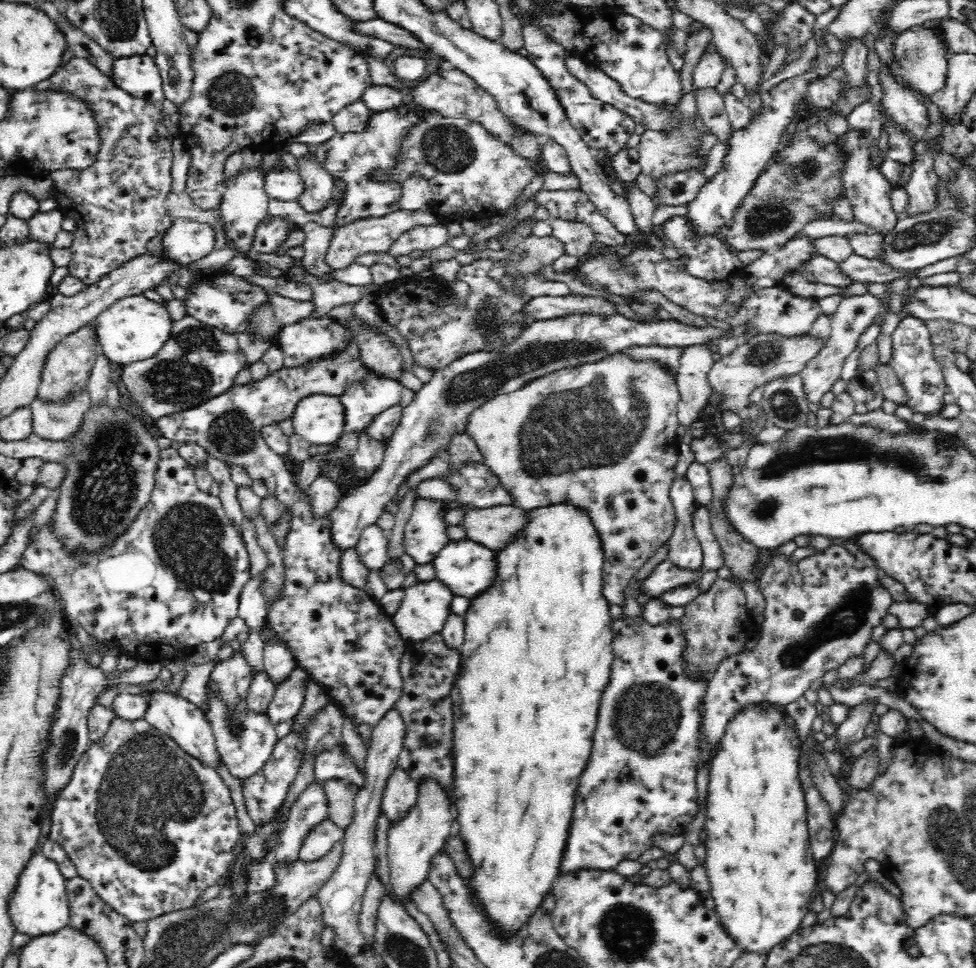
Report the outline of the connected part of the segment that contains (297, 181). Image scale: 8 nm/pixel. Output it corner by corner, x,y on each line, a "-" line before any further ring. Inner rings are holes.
288,168
270,169
264,177
264,189
269,199
296,202
304,192
305,184
297,171

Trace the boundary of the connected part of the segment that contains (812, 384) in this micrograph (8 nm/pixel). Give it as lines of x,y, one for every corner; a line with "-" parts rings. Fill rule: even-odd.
872,294
854,295
844,297
838,308
831,317
831,333
825,340
824,346
820,348
820,352
816,352
814,358
810,358
806,362
806,366
802,368
800,375
803,382
803,391
807,394
808,400
814,404
820,403
820,398
830,392
832,384
836,380
840,380
842,374
842,366
844,360
848,358
856,350
857,342
862,332
873,323
877,315
882,315
882,305
880,301

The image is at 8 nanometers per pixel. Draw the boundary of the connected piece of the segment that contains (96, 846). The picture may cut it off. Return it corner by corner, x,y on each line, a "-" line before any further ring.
115,717
106,736
92,744
82,755
82,758
76,762
68,784
59,790
52,803
49,838
59,842
64,847
67,858
76,865
78,874
90,882
100,898
133,923
147,922
151,918
192,907
207,888
214,886
222,878
222,874
228,872
232,858
234,858
232,850
234,850
238,836
240,836
240,830
237,827
236,807
230,796
230,789
218,775
216,767
211,766
211,763
203,762
196,755
188,754
170,736
161,730
154,729
144,719
129,721

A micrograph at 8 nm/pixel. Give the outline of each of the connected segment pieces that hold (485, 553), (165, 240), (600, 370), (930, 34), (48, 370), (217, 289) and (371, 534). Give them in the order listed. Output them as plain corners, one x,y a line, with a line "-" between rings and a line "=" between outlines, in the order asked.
468,539
450,541
436,554
436,558
433,558
432,565
436,571
436,580
446,585
451,594
472,600
488,586
492,586
492,574
496,574
494,554
495,551
=
177,218
162,238
163,254
179,266
196,263
214,250
216,239
208,224
=
624,352
603,358
602,361
595,363
556,370
555,373
527,382
526,385
514,392
498,394
494,398
484,401
482,406
476,407
476,410
472,411
472,414
468,416
466,426
464,426
464,431
476,443
476,450
480,453
486,469
493,477
498,479
505,493
512,498
513,506
531,510
536,506
545,506
545,504
568,502
587,508
588,514
592,517
592,523
600,532
600,539
603,540
604,544
604,597
606,597
608,603
617,604
623,609
626,608
626,602
628,602
628,598
624,598
627,582
634,578
634,574
640,570
641,566
644,566
646,561
654,556
658,548
669,542
675,528
676,515
670,499
670,490
677,478
676,463
678,463
680,445
676,441
678,437
675,434
678,426
682,425
679,421
679,406
682,404
682,400
683,397
678,383
678,371
674,371
672,366
667,366
667,362
660,362
659,358
632,358
=
943,20
922,23
898,34
893,40
893,50
890,51
892,62
887,66
889,78
907,92
917,96
931,96
936,100
946,86
948,62
952,58
951,44
943,35
=
90,324
80,328
79,331
65,336
46,356
44,368
42,368
41,381
37,394
46,400
62,400
68,396
68,392
74,392
78,388
84,388
89,383
91,370
96,362
96,343
92,339
94,333
=
217,270
213,279
195,284
185,300
187,314
200,319
200,322
204,324
215,326
233,335
235,333
246,333
245,315
250,314
256,304
260,306
262,302
269,302
268,293
261,286
245,283
243,279
230,272
227,272
227,275
220,275
219,272
224,270
=
377,524
362,530
360,539
356,544
356,557
360,557
360,564
368,570
379,570
388,560
387,532

